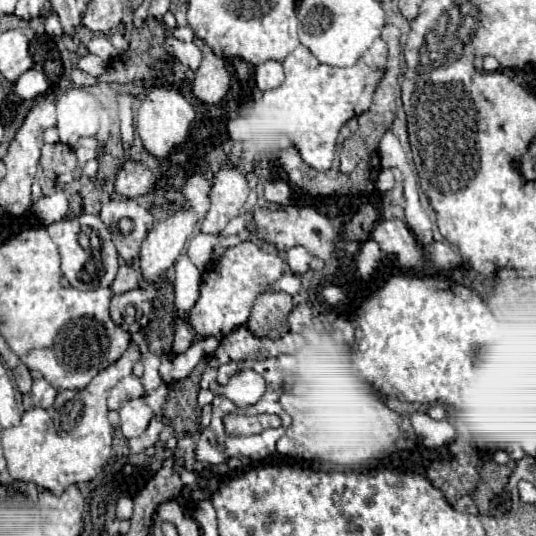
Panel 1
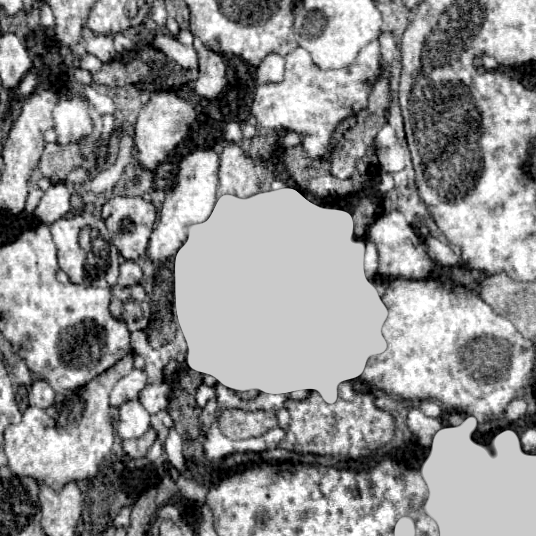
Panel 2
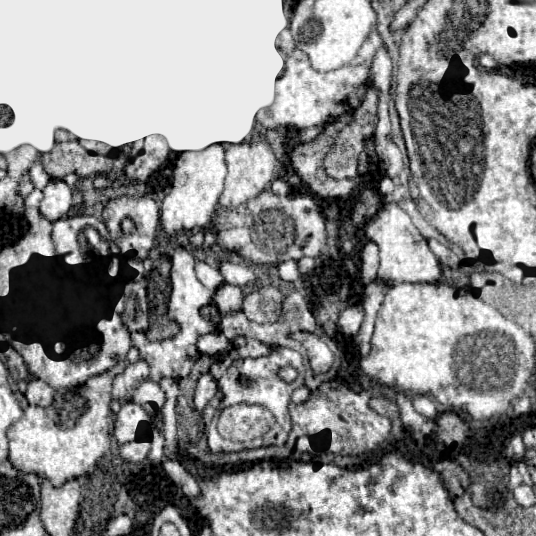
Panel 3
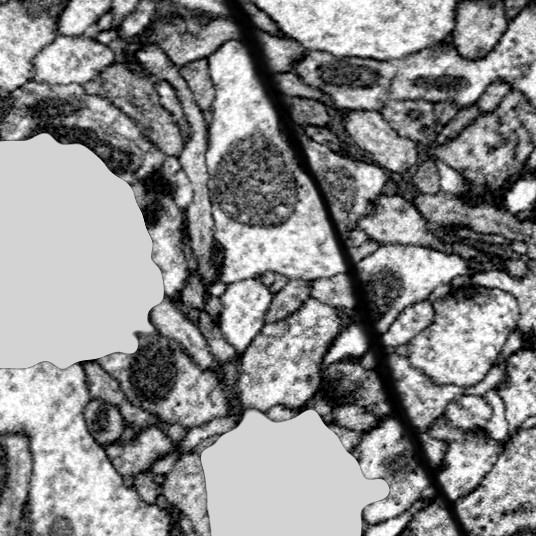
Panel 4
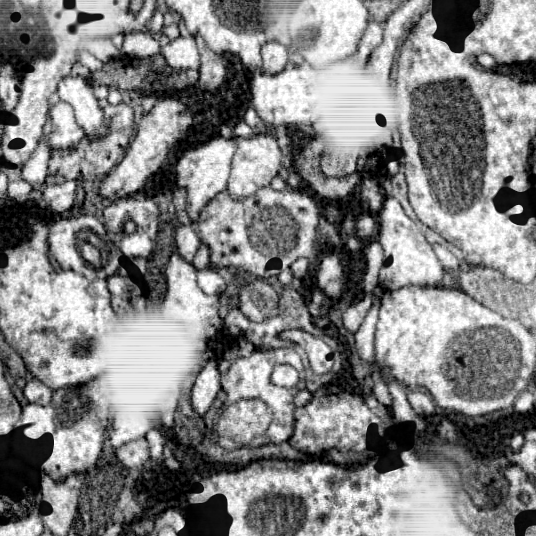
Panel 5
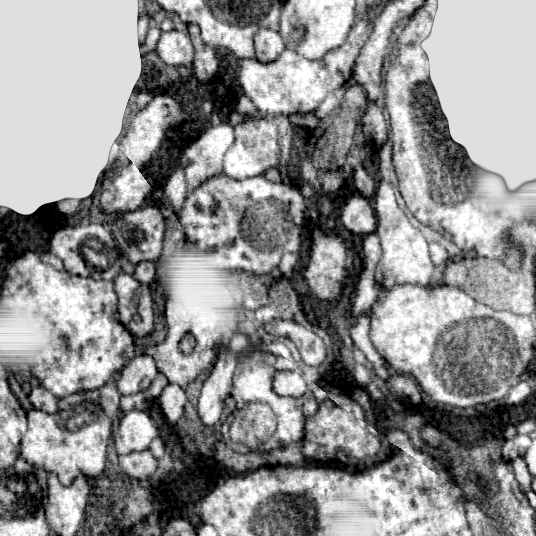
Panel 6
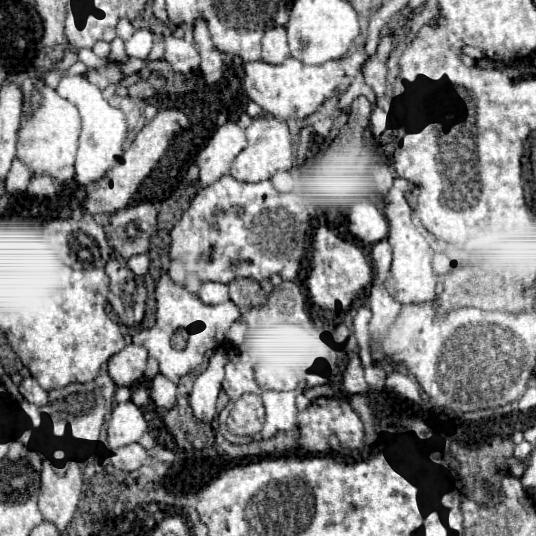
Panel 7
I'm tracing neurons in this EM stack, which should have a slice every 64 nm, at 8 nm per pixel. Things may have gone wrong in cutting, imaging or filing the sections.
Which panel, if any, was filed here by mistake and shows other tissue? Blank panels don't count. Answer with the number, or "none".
4

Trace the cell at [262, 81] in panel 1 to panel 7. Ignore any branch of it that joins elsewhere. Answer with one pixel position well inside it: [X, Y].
[275, 45]

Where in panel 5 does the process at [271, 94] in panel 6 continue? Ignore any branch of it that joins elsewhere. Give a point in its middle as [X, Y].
[300, 95]

